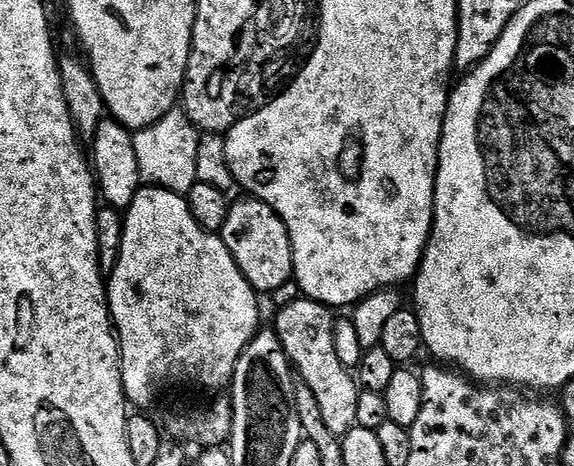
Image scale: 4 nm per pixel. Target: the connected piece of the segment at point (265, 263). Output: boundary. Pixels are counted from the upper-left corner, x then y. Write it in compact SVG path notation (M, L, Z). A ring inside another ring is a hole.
M244 198L231 205L222 229L222 239L228 247L239 275L252 283L257 293L272 292L293 279L292 246L288 227L269 204L255 198Z

